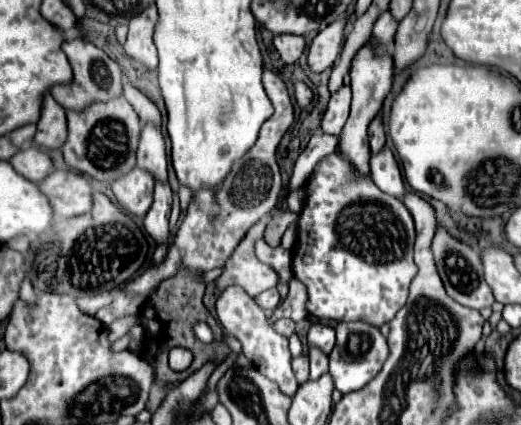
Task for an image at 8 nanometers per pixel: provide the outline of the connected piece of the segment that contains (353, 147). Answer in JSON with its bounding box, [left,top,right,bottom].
[339,39,393,175]

